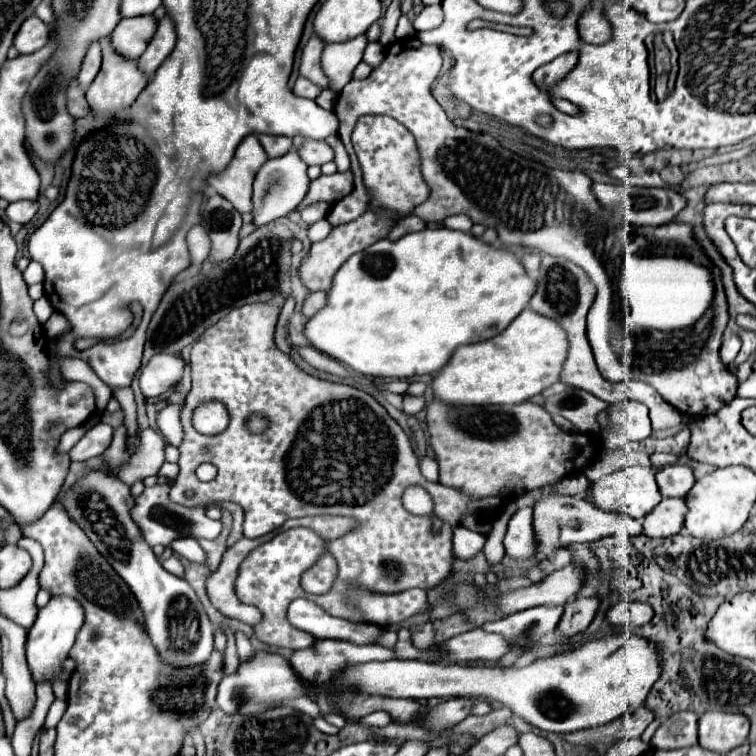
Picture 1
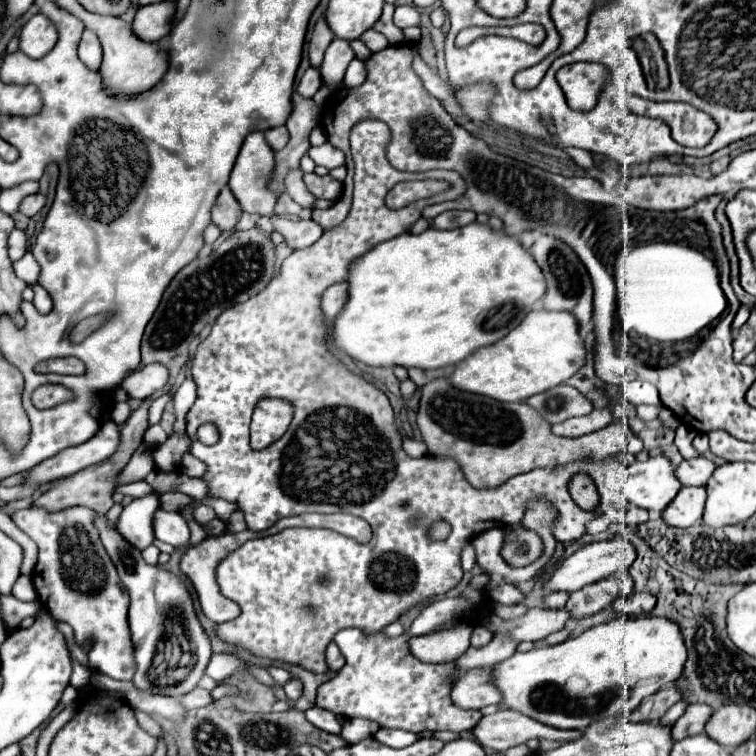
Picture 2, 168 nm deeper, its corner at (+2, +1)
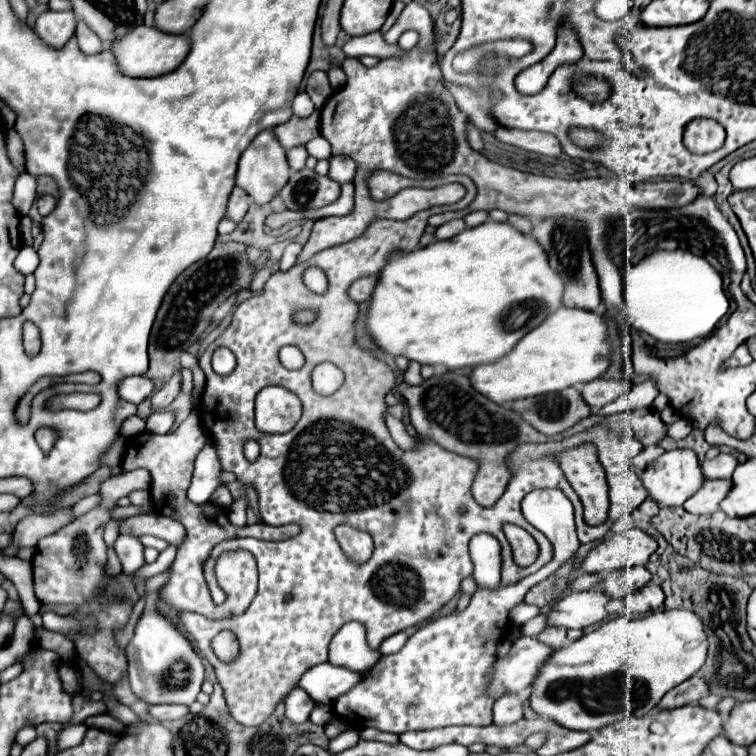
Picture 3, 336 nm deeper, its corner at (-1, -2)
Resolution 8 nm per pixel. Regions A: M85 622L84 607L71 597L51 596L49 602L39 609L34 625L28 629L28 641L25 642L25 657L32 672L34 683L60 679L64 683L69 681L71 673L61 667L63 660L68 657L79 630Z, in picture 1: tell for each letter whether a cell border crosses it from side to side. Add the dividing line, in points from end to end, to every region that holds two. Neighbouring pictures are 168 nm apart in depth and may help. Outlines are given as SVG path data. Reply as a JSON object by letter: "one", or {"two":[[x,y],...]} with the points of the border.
{"A":"one"}

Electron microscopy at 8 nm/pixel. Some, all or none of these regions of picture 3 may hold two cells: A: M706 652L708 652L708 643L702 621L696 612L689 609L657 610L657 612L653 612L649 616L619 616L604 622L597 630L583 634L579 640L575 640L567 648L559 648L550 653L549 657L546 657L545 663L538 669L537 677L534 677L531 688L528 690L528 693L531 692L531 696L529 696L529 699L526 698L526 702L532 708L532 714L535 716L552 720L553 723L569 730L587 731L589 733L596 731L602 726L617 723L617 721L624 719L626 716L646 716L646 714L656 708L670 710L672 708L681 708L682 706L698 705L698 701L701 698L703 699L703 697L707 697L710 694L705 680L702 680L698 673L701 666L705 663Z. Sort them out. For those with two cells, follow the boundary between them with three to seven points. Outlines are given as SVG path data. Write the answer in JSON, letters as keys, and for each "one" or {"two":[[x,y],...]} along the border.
{"A":{"two":[[697,673],[695,672],[672,687],[658,701],[657,707]]}}

